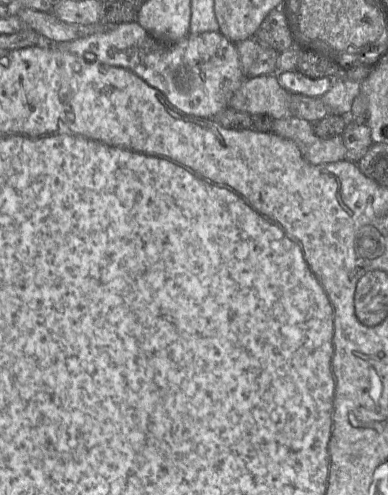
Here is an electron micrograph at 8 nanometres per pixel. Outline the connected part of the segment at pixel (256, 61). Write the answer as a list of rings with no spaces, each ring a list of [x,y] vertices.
[[[254,38],[236,44],[243,74],[246,78],[277,74],[280,53],[262,46]]]

